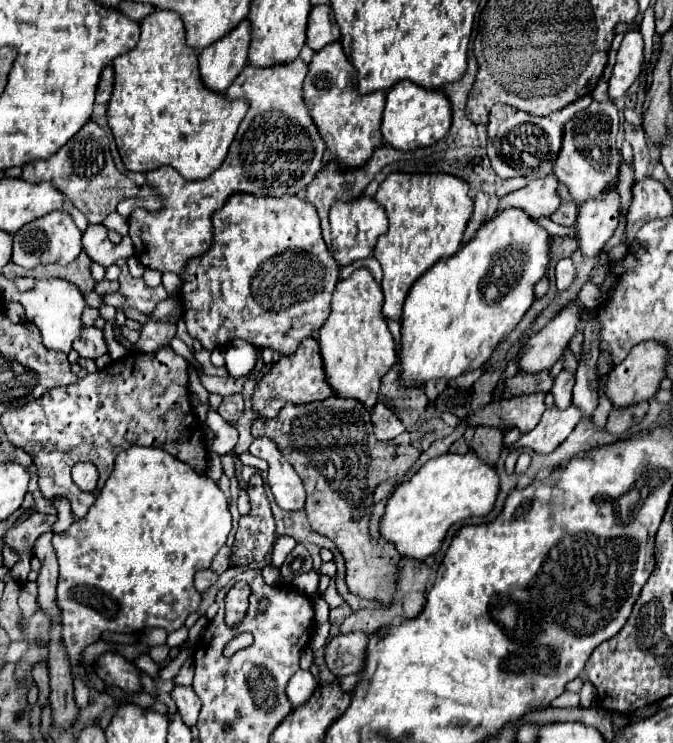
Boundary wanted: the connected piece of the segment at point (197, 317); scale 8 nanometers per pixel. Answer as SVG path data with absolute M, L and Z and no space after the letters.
M236 192L236 194L232 194L224 202L224 206L216 214L212 214L212 226L214 226L214 230L212 230L212 244L210 244L208 252L190 258L186 268L184 268L184 276L180 276L182 278L182 288L178 292L178 298L180 298L180 304L182 304L182 318L186 322L188 334L192 338L198 338L206 350L224 348L232 340L242 338L242 340L254 344L256 348L272 348L272 350L282 352L286 356L296 352L300 342L304 338L308 338L314 330L322 328L322 324L326 322L326 318L330 314L330 298L332 298L332 292L334 292L336 282L338 282L338 264L336 264L336 260L332 258L332 254L328 252L328 248L326 248L326 244L322 240L320 220L318 220L316 208L308 200L302 200L298 196L274 198L274 196L254 196L254 194Z

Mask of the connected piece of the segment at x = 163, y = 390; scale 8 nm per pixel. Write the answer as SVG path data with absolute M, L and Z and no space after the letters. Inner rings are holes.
M164 346L152 354L132 352L124 360L118 360L94 374L88 374L80 382L70 384L68 388L54 388L52 392L44 394L40 400L34 400L32 404L26 404L24 408L14 408L4 412L2 426L8 440L14 446L20 446L22 450L26 450L34 458L34 466L38 468L38 474L40 474L38 486L44 492L44 496L48 500L54 500L56 496L68 498L72 504L74 518L78 520L78 518L84 518L88 508L94 504L98 492L102 490L104 482L112 472L118 452L130 448L132 444L168 450L172 456L180 458L182 462L188 462L192 468L196 468L196 472L204 474L206 454L208 454L206 438L190 404L186 368L188 368L188 362L182 356L178 356L170 346ZM78 462L92 462L98 468L100 480L96 490L82 492L74 484L70 470Z

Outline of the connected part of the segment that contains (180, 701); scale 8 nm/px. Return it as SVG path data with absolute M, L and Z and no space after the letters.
M174 686L170 696L176 702L178 712L180 712L182 720L186 722L186 726L194 726L198 712L200 712L200 698L192 690L192 686Z

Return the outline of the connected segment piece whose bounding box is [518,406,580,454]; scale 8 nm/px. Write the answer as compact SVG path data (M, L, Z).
M556 406L548 408L542 414L540 424L532 432L522 434L518 446L530 448L538 454L552 454L572 434L578 422L580 422L580 412L576 412L576 406L570 406L564 412L560 412Z

